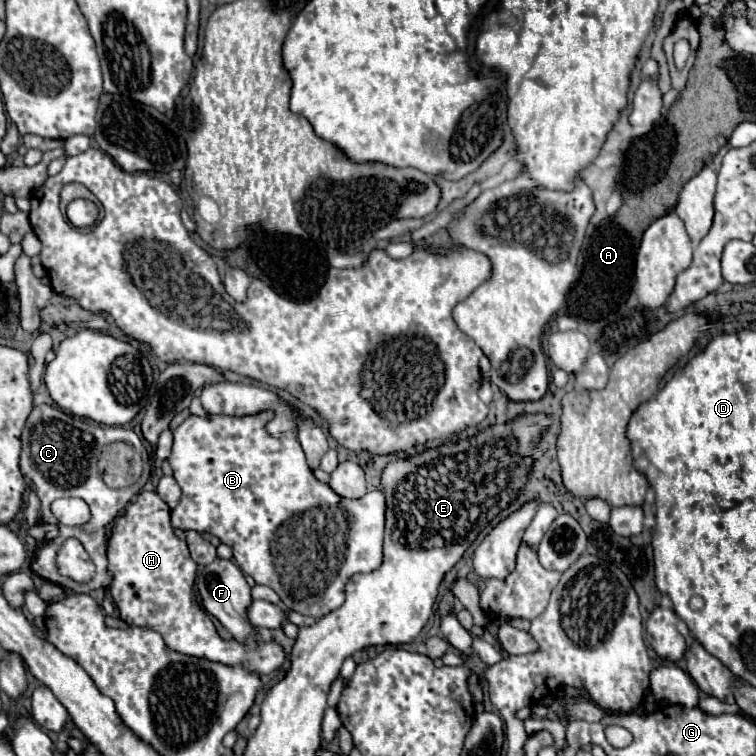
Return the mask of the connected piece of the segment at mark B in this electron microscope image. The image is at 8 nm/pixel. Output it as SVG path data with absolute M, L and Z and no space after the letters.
M261 412L255 416L243 416L243 418L235 418L235 416L209 416L209 418L199 418L199 416L189 416L183 424L179 424L173 430L173 456L169 458L169 462L173 462L173 478L177 480L179 488L181 488L181 500L175 506L175 510L171 510L171 526L173 528L181 528L181 530L195 530L195 532L209 532L213 536L217 536L223 544L227 544L233 550L235 562L237 566L243 570L243 574L251 576L257 584L269 586L273 588L281 602L293 610L299 612L303 616L311 616L315 620L323 618L325 614L333 612L335 608L339 608L345 602L345 584L347 580L357 574L357 572L373 572L381 566L383 562L383 526L385 526L385 496L381 490L371 490L367 492L363 498L359 500L345 500L341 496L337 496L327 484L319 482L311 468L307 466L303 448L297 440L297 432L289 432L281 438L271 438L265 432L265 424L269 422L273 414L271 412Z

